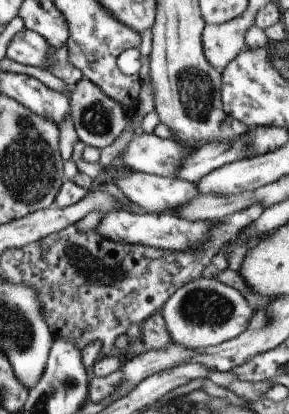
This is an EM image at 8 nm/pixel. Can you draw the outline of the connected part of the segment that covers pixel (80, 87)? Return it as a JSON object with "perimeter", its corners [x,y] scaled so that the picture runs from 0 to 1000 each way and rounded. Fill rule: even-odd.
{"perimeter":[[[304,193],[270,198],[246,220],[242,273],[256,287],[256,309],[270,336],[301,353],[332,355],[346,362],[388,348],[436,312],[450,287],[429,271],[422,251],[381,239],[339,208]]]}

